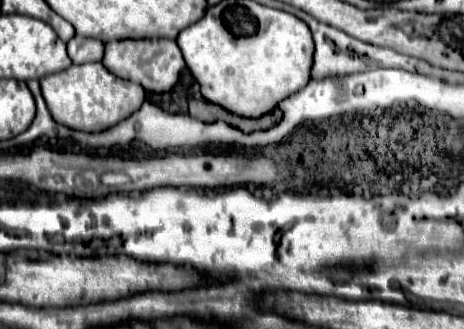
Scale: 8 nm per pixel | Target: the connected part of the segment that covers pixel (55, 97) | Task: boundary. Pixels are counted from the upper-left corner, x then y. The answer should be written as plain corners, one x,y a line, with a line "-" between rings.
89,62
81,66
73,64
67,70
43,76
39,82
51,116
73,130
107,130
119,120
131,116
145,100
145,90
139,84
117,78
101,62

